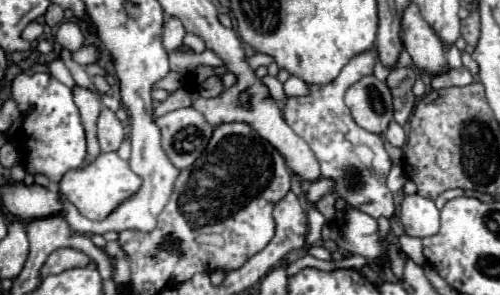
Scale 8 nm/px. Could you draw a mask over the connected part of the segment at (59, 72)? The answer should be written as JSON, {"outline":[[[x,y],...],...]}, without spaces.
{"outline":[[[53,60],[53,62],[49,64],[49,70],[51,70],[51,76],[53,76],[53,78],[57,78],[59,82],[63,82],[65,86],[69,86],[69,88],[73,88],[73,86],[75,86],[73,76],[69,74],[69,70],[65,68],[65,64],[63,64],[61,60]]]}

